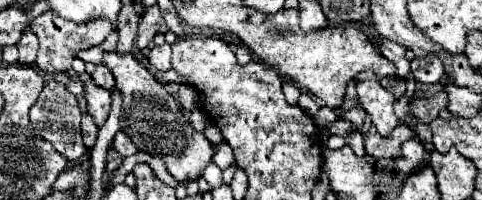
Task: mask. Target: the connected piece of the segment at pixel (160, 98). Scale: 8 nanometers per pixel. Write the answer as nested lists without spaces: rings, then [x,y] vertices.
[[[115,51],[107,53],[103,57],[103,65],[111,69],[115,75],[117,89],[123,93],[123,111],[121,111],[121,131],[135,143],[139,151],[149,153],[151,157],[159,157],[165,161],[167,171],[177,181],[187,181],[197,175],[203,175],[203,169],[207,163],[211,163],[213,157],[213,145],[211,141],[193,129],[193,125],[185,119],[181,105],[175,101],[175,97],[165,89],[163,83],[159,83],[141,63],[137,63],[131,55],[119,57]]]

